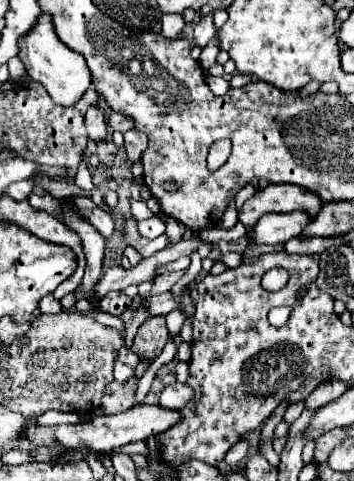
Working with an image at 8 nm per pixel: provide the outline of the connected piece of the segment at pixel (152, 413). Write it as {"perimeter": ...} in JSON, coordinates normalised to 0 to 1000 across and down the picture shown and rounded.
{"perimeter":[[[381,840],[359,857],[319,861],[319,865],[268,865],[251,877],[223,877],[223,881],[189,881],[189,886],[88,886],[76,894],[76,906],[99,923],[138,923],[144,915],[167,915],[184,931],[218,936],[229,927],[251,927],[263,936],[319,936],[336,931],[359,919],[381,915],[415,915],[421,906],[444,906],[449,898],[466,898],[489,881],[506,877],[511,852],[472,857],[472,848],[449,848],[449,840]]]}

